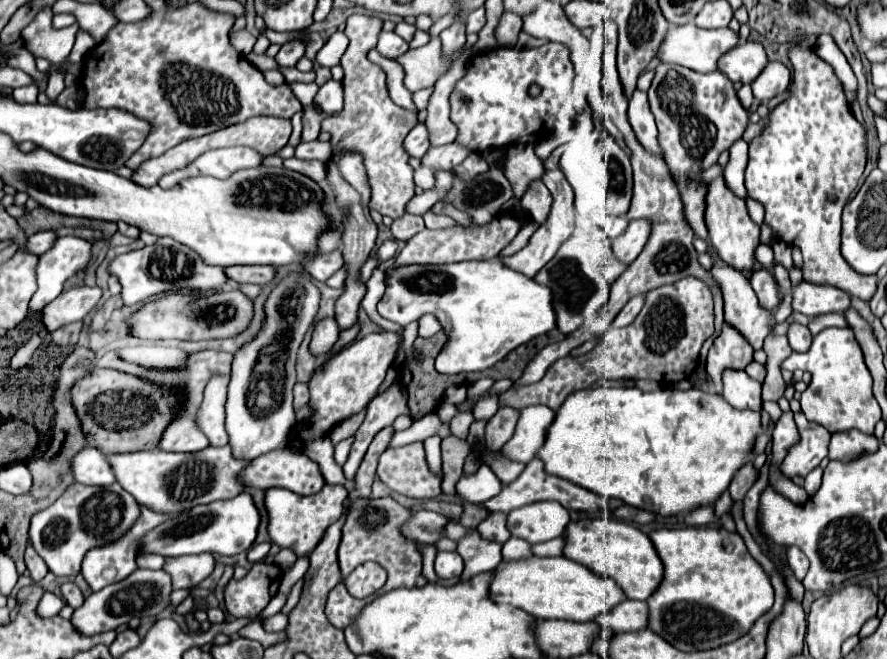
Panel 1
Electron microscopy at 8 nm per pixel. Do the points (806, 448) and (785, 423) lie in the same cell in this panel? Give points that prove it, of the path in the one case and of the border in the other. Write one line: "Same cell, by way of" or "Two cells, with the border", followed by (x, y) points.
Two cells, with the border (780, 468), (782, 460), (785, 460), (787, 453), (789, 453), (789, 449), (794, 447), (794, 444), (797, 444), (798, 440), (800, 440), (794, 414)

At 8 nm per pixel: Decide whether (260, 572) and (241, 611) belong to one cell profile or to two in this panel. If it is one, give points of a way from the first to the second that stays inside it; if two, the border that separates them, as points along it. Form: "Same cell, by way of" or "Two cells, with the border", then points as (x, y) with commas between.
Same cell, by way of (248, 591)

